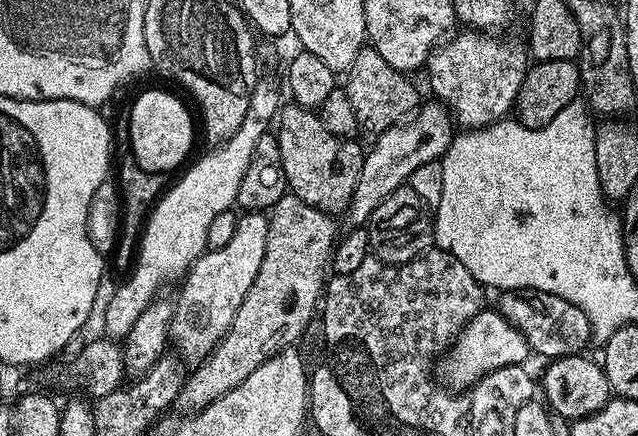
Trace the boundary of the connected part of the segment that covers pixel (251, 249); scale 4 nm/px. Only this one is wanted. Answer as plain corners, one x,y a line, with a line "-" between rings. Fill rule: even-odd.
245,213
235,225
235,237
218,251
206,250
192,267
185,272
181,293
175,297
173,320
169,326
169,338
177,346
176,354
182,360
196,365
215,349
215,345
227,333
255,273
259,273
259,264
263,261
263,249
267,249
269,221
261,213

